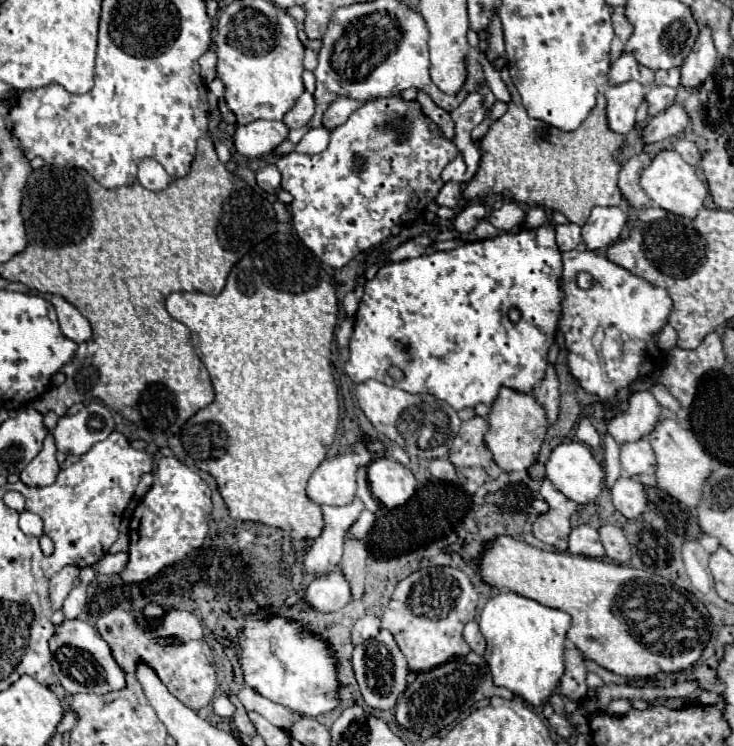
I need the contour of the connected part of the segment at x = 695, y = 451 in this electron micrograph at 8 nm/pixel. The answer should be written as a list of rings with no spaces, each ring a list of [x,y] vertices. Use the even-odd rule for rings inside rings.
[[[673,419],[659,421],[655,431],[649,435],[649,441],[657,455],[657,473],[655,473],[657,485],[679,503],[687,507],[697,507],[703,497],[703,485],[713,471],[713,459],[705,453],[703,445],[695,439],[691,431],[683,429]]]

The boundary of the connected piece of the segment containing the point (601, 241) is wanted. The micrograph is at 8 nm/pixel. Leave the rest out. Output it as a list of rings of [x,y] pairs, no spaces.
[[[595,207],[583,227],[583,243],[587,249],[607,249],[619,239],[621,229],[627,225],[629,215],[621,207]]]

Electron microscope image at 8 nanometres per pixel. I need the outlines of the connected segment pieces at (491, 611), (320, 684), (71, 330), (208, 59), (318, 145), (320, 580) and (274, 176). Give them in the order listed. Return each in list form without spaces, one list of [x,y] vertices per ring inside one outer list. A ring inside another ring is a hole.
[[[501,591],[483,607],[479,627],[487,639],[487,653],[483,657],[495,677],[495,685],[513,691],[529,705],[543,705],[565,671],[563,653],[571,615],[513,591]]]
[[[265,607],[247,613],[239,631],[237,659],[249,687],[303,717],[331,713],[341,705],[337,655],[327,639],[303,627],[301,621],[275,615]]]
[[[43,295],[45,299],[49,299],[57,311],[59,317],[59,325],[61,325],[61,333],[75,341],[75,343],[85,343],[91,339],[91,325],[89,321],[67,301],[63,301],[59,295]]]
[[[209,49],[201,59],[199,59],[199,65],[201,65],[201,75],[207,83],[211,83],[215,79],[215,65],[217,65],[217,55],[213,49]]]
[[[319,127],[319,129],[309,129],[305,133],[305,137],[297,143],[295,151],[315,155],[315,153],[325,151],[327,145],[329,145],[329,131],[325,127]]]
[[[341,571],[319,575],[307,587],[307,601],[319,611],[337,611],[351,601],[351,585]]]
[[[267,165],[255,173],[257,185],[267,193],[277,193],[281,189],[281,173],[275,165]]]

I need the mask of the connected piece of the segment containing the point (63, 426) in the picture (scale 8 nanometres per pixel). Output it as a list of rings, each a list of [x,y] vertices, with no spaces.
[[[99,401],[85,405],[79,413],[61,417],[53,429],[55,445],[63,453],[85,455],[95,443],[107,439],[115,431],[111,409]]]

